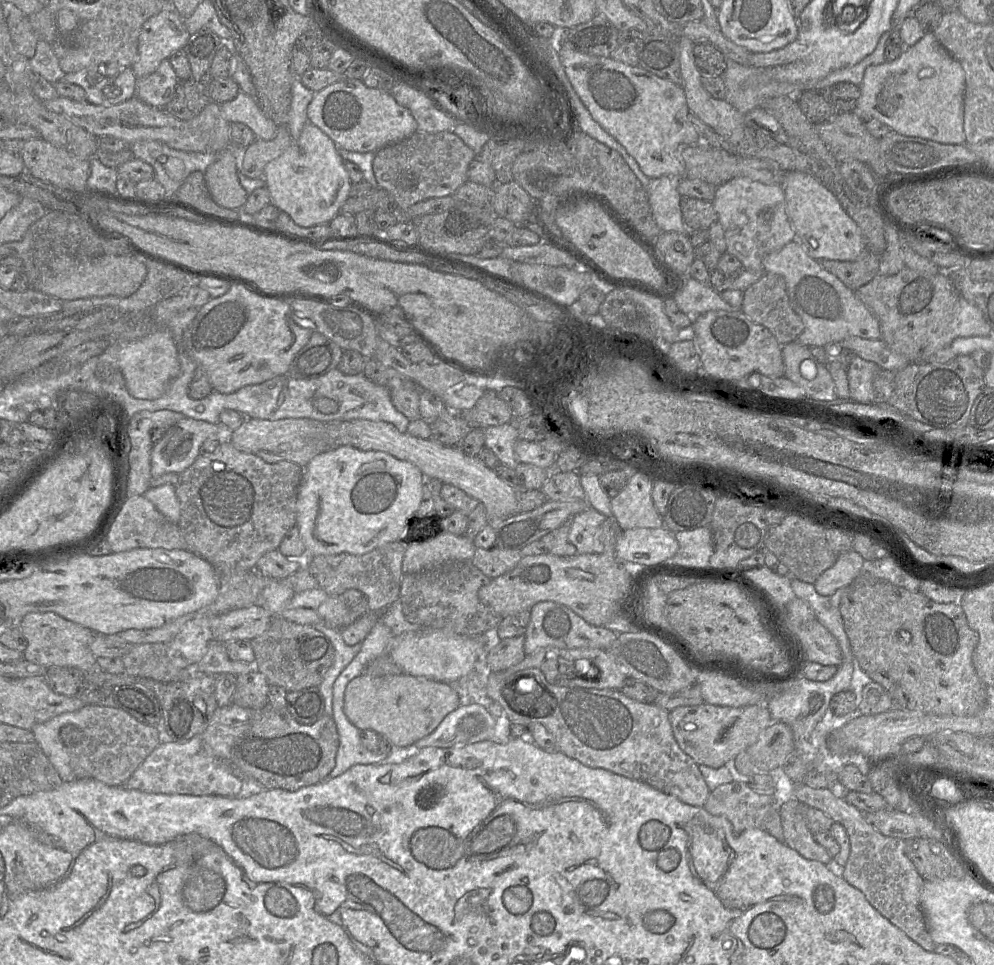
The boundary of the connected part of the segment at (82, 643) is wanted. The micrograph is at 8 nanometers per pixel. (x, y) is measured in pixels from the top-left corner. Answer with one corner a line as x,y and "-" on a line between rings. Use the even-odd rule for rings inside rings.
31,612
26,614
18,626
27,641
23,659
45,668
69,667
86,671
97,666
90,650
95,633
90,629
69,621
53,612

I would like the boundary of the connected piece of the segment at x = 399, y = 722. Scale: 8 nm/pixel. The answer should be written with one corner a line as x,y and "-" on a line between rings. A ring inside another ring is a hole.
362,673
348,683
344,694
344,712
353,725
382,734
394,747
401,748
432,733
460,705
453,685
407,674
376,677

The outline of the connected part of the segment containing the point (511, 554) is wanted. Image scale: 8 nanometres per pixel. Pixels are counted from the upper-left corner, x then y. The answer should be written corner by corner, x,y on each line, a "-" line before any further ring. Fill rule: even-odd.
499,547
476,548
471,562
484,575
493,579
512,570
522,557
520,550

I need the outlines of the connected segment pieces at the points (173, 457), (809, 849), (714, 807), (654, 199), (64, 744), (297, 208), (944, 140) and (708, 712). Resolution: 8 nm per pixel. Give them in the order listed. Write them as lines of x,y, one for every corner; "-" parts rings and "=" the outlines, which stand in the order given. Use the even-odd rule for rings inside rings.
184,417
153,444
151,475
158,478
165,473
181,473
201,454
201,445
207,439
229,439
232,431
220,423
=
790,799
779,808
784,843
806,859
831,865
833,857
819,845
805,821
805,807
797,799
=
732,781
710,791
703,807
712,815
727,818
735,830
744,831
763,828
773,804
773,795
759,794
745,781
=
668,176
651,178
647,193
653,218
662,232
677,232
688,236
694,231
683,221
681,195
675,179
=
85,705
31,730
64,782
95,779
109,786
124,785
161,743
157,727
138,721
124,710
103,705
=
307,122
297,140
278,158
270,161
264,168
265,186
270,193
271,203
279,211
285,212
301,227
311,227
329,222
340,213
340,208
348,198
352,182
345,168
339,147
314,124
=
926,32
916,44
906,47
898,59
869,66
865,70
860,91
854,110
860,118
875,118
891,131
905,136
920,137
942,144
966,144
963,128
965,72
932,32
=
766,703
743,707
701,704
697,706
679,706
669,711
669,720
674,738
681,750
698,765
721,768
731,764
732,760
754,744
762,731
775,722

